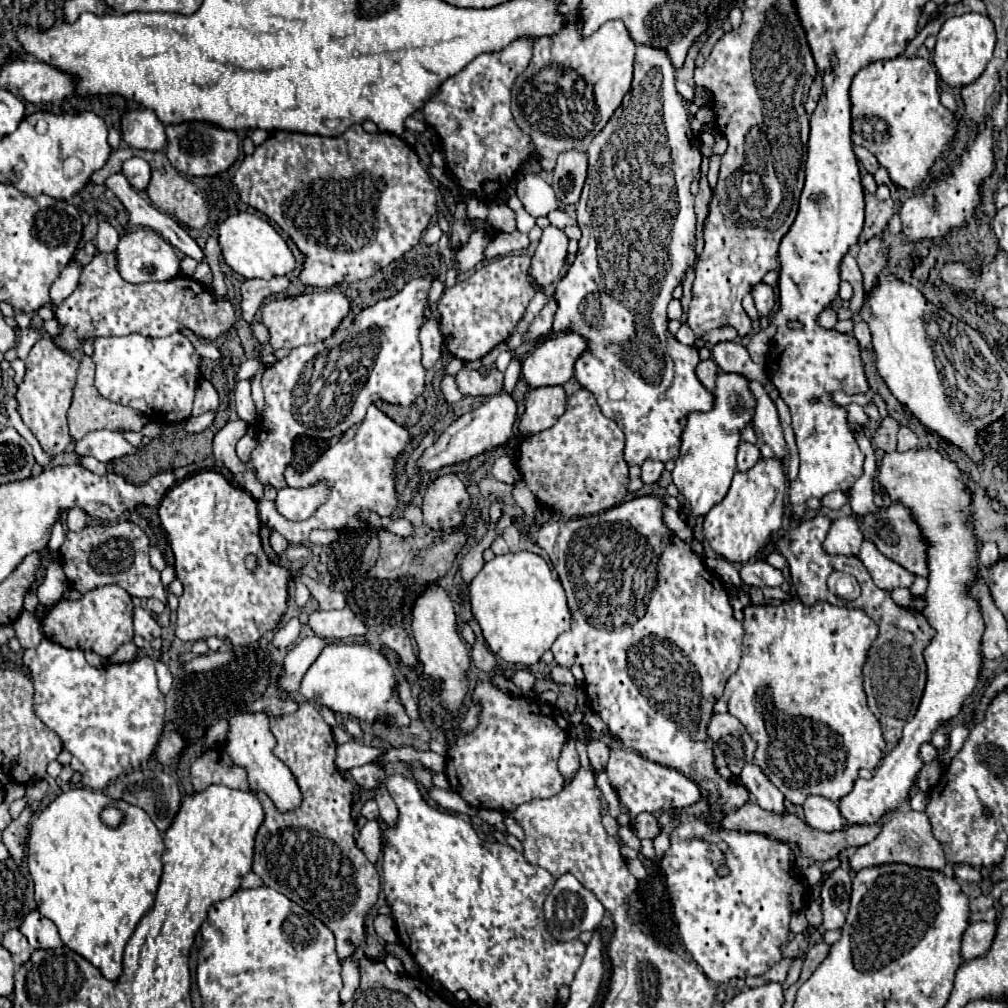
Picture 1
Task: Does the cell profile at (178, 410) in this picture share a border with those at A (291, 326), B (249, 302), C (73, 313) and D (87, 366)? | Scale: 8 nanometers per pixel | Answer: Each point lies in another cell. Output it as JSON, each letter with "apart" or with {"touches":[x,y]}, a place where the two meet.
{"A":"apart","B":"apart","C":{"touches":[136,332]},"D":{"touches":[112,400]}}

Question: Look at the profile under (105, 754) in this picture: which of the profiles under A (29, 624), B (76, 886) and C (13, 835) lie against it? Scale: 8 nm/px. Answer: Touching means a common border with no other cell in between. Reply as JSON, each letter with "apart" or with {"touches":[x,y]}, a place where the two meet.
{"A":{"touches":[35,646]},"B":{"touches":[92,788]},"C":"apart"}

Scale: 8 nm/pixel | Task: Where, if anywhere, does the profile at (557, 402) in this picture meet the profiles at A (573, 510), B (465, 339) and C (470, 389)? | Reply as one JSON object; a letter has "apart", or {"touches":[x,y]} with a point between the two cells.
{"A":{"touches":[552,425]},"B":"apart","C":"apart"}

